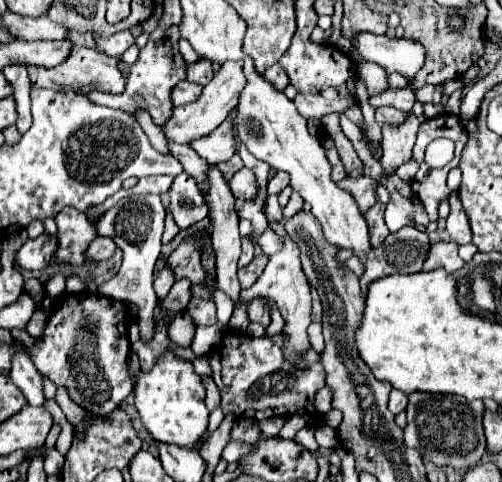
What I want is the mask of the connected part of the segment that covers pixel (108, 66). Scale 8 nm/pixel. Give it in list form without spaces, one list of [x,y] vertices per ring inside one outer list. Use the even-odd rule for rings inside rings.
[[[73,47],[73,53],[61,65],[47,69],[47,67],[29,67],[31,87],[47,87],[47,89],[61,89],[61,91],[79,91],[89,93],[93,89],[105,93],[123,93],[125,91],[125,75],[117,67],[117,57],[109,57],[105,53],[97,53],[97,49],[87,47]]]

